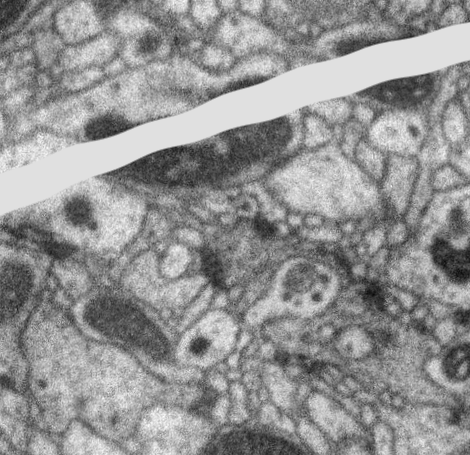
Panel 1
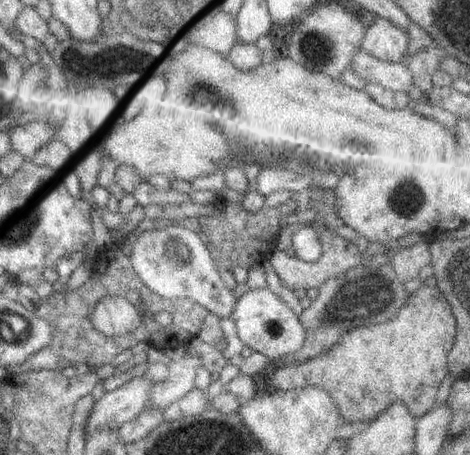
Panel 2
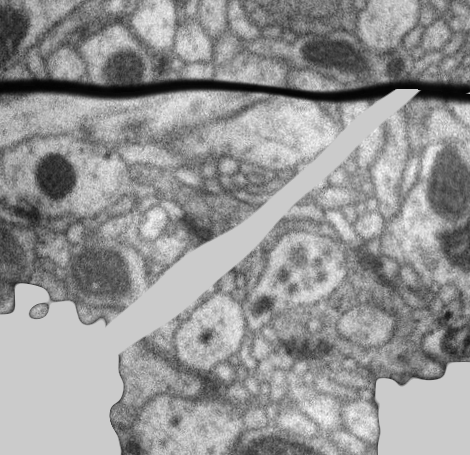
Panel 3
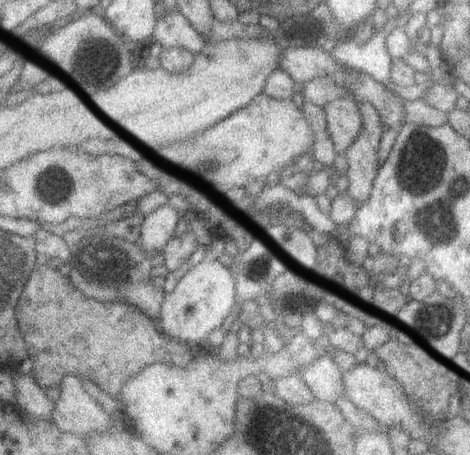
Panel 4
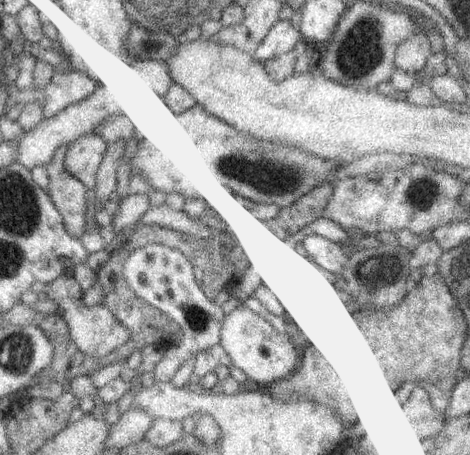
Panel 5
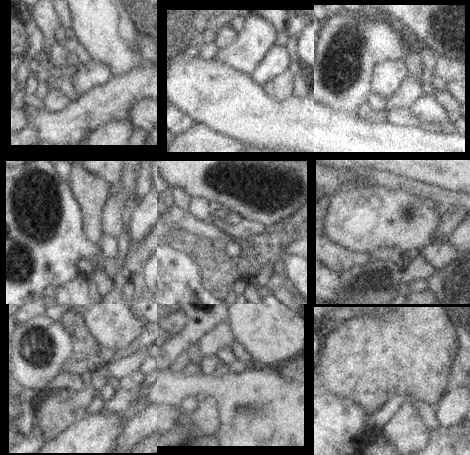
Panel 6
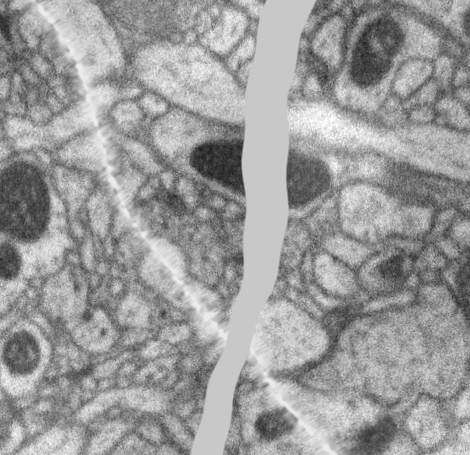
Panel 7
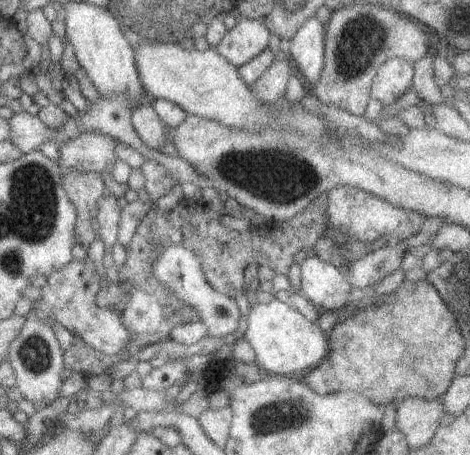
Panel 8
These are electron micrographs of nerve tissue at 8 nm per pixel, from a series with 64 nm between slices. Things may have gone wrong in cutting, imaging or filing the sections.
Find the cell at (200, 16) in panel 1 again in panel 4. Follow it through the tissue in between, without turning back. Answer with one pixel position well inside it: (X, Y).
(172, 30)

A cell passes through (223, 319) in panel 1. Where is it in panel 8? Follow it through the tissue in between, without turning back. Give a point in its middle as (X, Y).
(284, 344)

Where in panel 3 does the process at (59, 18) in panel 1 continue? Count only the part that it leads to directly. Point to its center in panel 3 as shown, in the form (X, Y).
(64, 66)

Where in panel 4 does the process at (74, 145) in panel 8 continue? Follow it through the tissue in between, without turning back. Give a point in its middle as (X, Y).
(343, 117)

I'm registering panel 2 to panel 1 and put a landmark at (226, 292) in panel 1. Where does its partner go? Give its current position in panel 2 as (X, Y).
(251, 270)

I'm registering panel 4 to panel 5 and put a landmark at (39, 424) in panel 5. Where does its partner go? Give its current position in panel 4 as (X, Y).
(421, 373)

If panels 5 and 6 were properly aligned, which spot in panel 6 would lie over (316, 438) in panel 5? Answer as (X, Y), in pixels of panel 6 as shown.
(332, 430)

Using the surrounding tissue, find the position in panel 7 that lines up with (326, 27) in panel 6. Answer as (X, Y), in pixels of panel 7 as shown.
(355, 24)

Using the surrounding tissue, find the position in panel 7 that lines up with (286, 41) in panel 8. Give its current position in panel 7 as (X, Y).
(307, 42)

